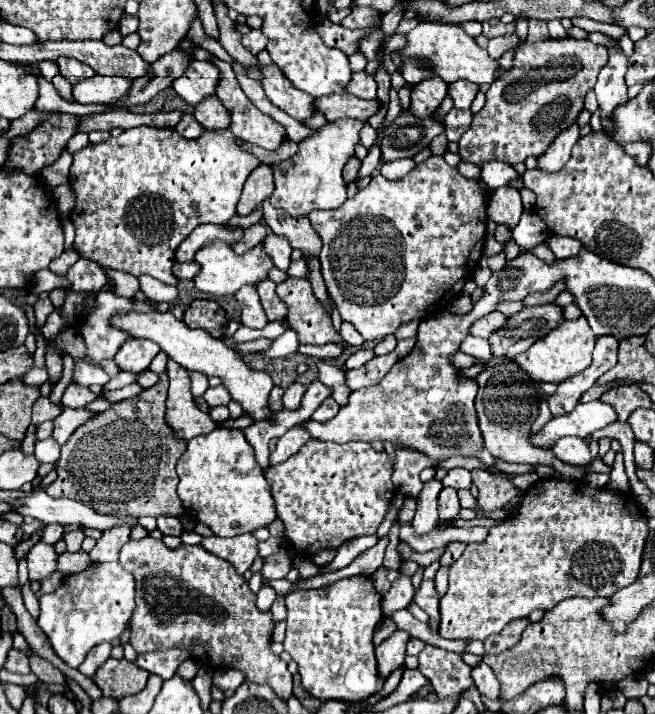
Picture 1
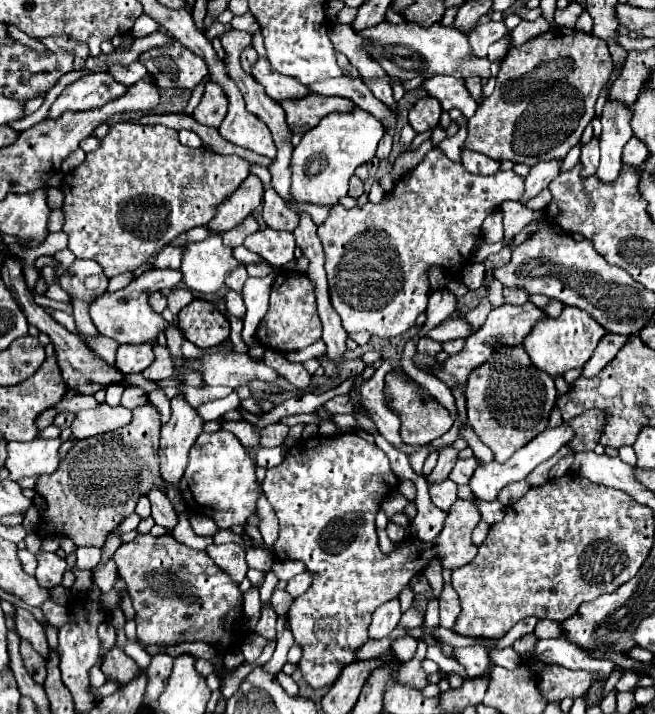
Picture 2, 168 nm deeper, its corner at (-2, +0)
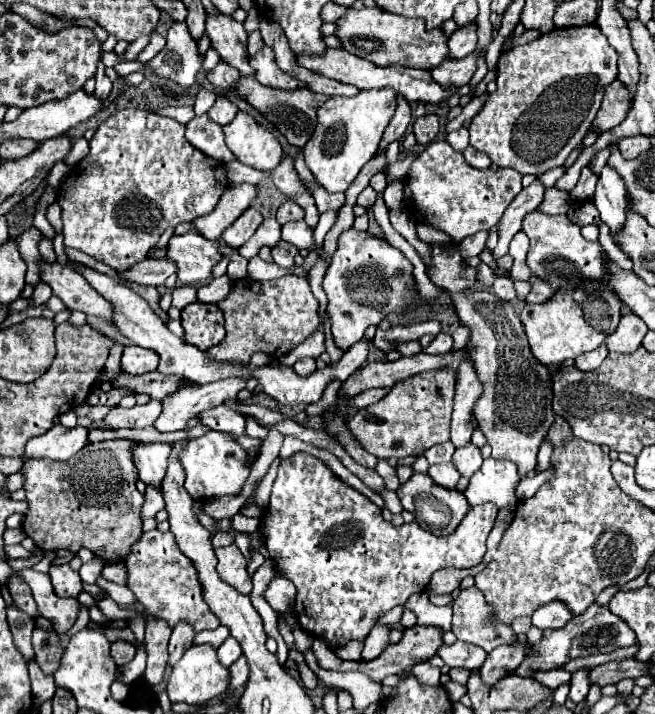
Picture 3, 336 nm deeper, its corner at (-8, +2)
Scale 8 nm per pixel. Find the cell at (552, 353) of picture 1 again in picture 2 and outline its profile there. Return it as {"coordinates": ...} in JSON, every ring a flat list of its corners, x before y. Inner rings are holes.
{"coordinates":[[565,306,559,318,541,318,541,322,537,322,537,326,533,326,531,334,525,336,523,348,527,350,531,362,551,374,563,374,571,368,581,368,593,354,597,342,603,338,605,328,599,322,593,322,593,318,589,318,589,314,585,314,585,310,577,310,575,306]]}

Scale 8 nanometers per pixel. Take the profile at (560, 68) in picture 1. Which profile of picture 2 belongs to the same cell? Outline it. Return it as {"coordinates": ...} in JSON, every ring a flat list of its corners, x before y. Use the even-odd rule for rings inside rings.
{"coordinates":[[553,26,525,44,509,48,495,78,495,92,479,104,477,112,467,122,469,136,465,140,465,148,481,152,497,162,511,160,513,164,527,164,531,168,543,160,563,160,565,154,579,144,585,126,593,120,595,102,603,86,609,82,611,72,613,62,607,44,591,34,579,30,573,32,565,26]]}

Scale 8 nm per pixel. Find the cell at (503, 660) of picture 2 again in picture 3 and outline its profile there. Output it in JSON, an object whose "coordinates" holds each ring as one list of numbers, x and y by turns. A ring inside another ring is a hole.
{"coordinates":[[537,670,537,672,533,672,533,678,535,678,537,682,541,682,543,686,555,690,559,684,569,682,569,680,571,680,571,674,565,672,565,670,547,670,547,672]]}

